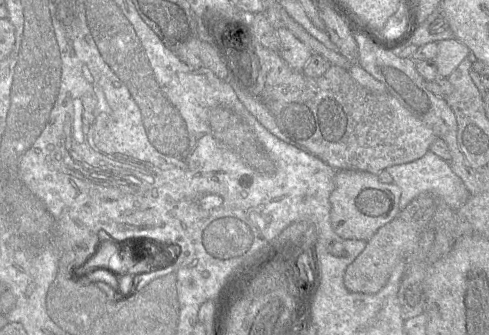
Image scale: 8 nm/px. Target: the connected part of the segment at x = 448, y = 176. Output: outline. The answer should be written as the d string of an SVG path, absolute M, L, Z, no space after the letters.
M431 150L424 156L405 164L392 165L385 169L393 178L395 184L401 188L400 208L403 210L419 194L432 193L438 200L445 202L453 210L461 208L469 199L463 181L453 172L450 163Z

